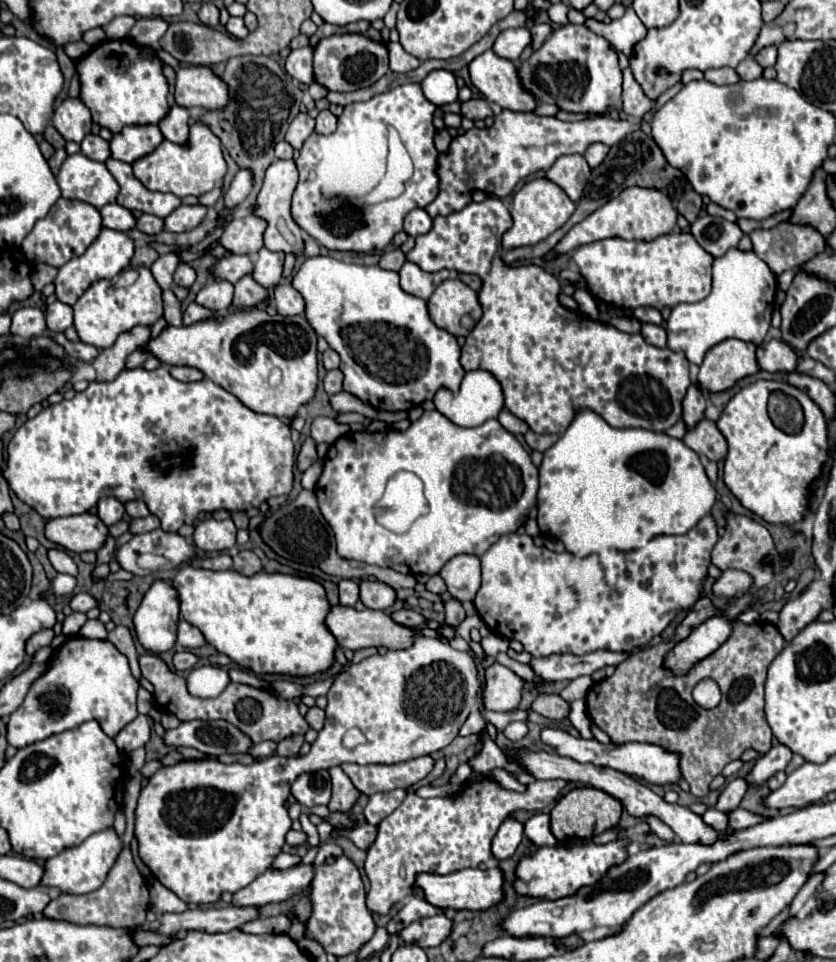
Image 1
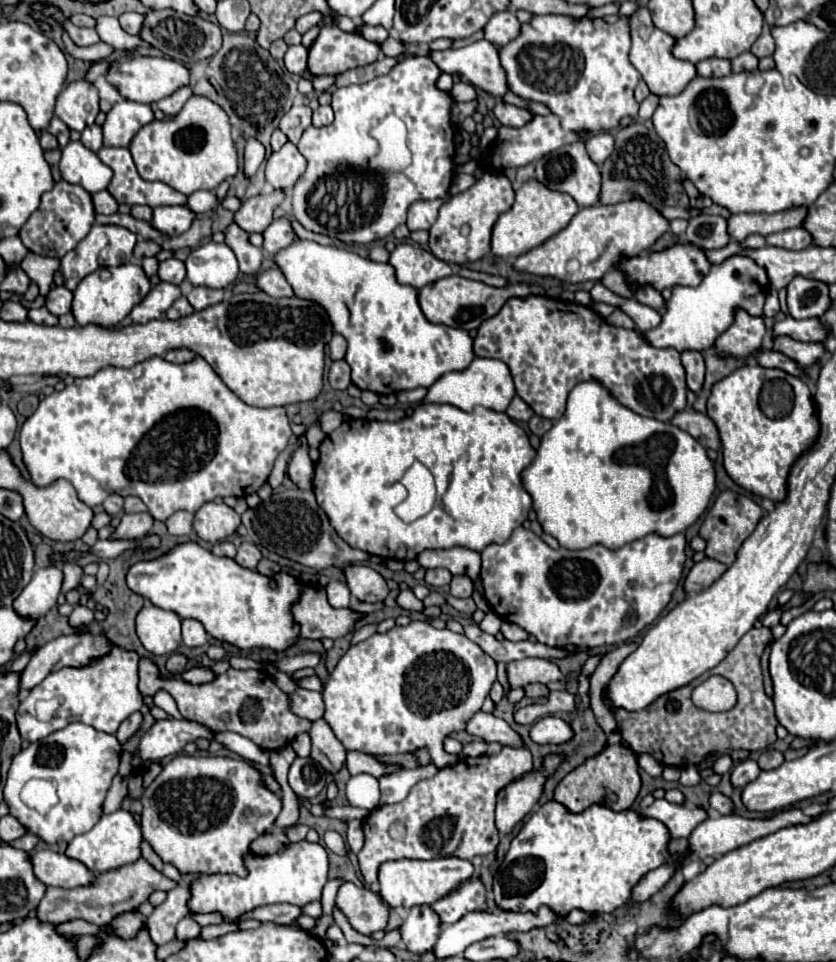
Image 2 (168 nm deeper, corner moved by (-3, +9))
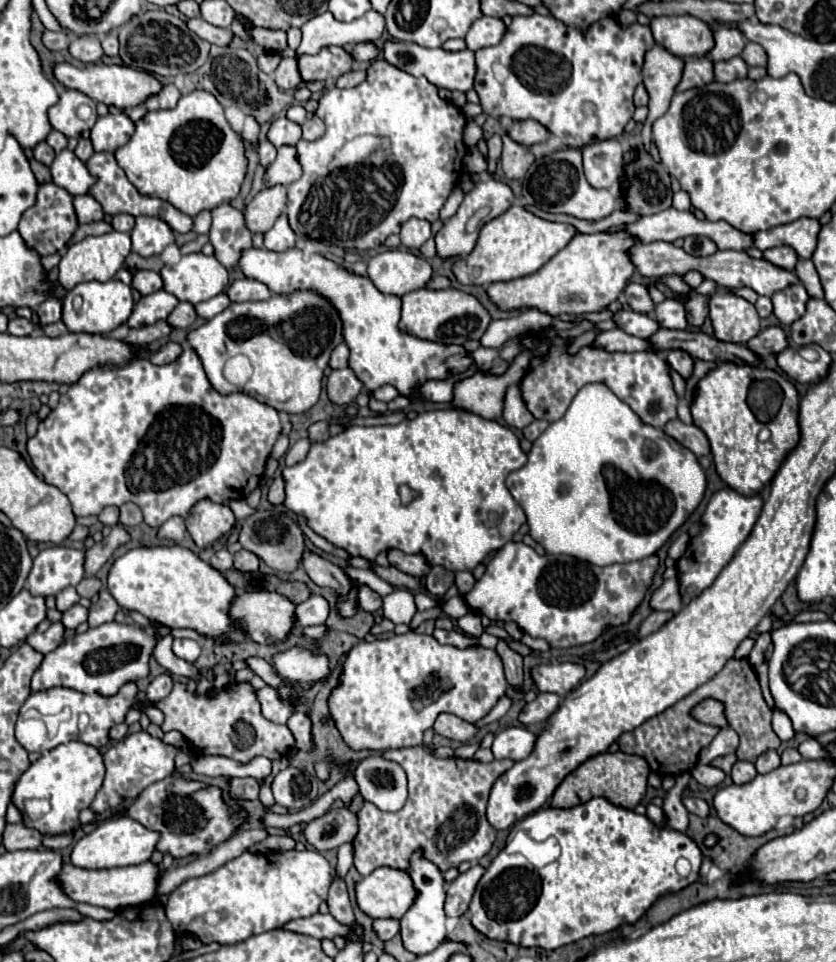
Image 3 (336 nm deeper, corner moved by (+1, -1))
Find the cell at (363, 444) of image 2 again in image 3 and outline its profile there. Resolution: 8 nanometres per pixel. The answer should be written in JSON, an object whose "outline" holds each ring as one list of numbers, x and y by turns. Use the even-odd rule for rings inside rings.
{"outline":[[436,409,424,411,416,419,404,419,398,425,348,427,340,435,326,439,326,443,314,443,302,463,282,471,286,481,284,505,294,513,304,513,314,533,354,557,374,561,380,553,400,549,424,555,430,565,442,565,450,571,472,571,490,553,504,547,526,523,522,507,506,487,508,473,524,465,526,453,508,427,468,411],[402,483,408,483,420,497,408,507,386,503,386,499,390,501,392,495,398,495,396,489]]}

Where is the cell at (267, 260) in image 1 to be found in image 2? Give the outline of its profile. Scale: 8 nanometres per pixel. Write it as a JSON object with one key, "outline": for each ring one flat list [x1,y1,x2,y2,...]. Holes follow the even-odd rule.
{"outline":[[280,217,280,219,274,219,272,225,264,231,262,249,268,255,274,255,274,253,278,253,278,249,284,249,286,245,290,245,294,239,296,239,296,235,294,235,290,219,288,217]]}

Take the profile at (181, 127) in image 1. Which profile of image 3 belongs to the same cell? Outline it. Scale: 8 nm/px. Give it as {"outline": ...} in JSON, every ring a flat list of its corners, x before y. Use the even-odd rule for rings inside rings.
{"outline":[[166,83,158,95,154,95,154,97,150,97,150,99,146,101,146,107,148,107,148,111,174,109,180,97,182,97,182,95,180,95,180,91,178,91,172,83]]}

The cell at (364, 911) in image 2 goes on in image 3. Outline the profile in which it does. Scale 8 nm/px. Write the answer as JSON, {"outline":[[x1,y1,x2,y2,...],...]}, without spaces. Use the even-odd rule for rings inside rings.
{"outline":[[374,919,372,921,372,929,378,935,378,939,388,941,400,931,400,923,396,919]]}

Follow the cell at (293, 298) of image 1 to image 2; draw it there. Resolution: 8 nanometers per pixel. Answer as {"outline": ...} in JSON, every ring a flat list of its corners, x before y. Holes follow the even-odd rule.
{"outline":[[266,269,262,273,256,275,256,287,264,293,268,293,270,297,292,297,294,291,290,289,288,281,282,277,282,273,278,269]]}

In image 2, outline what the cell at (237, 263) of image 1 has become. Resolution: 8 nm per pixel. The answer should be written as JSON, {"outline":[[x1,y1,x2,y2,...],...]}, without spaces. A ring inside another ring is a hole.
{"outline":[[202,243,190,251,184,261,186,281,194,287,226,289,238,277,234,251,224,243]]}

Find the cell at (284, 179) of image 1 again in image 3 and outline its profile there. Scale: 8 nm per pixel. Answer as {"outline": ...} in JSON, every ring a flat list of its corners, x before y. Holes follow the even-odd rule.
{"outline":[[280,147,276,161,266,169,266,187,274,185,290,185,298,181,302,175,302,167,296,157,294,147]]}

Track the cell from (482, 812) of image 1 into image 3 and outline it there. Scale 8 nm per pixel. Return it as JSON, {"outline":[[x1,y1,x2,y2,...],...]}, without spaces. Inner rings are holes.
{"outline":[[420,745,384,751,382,757,396,761,406,771,412,789,406,805,396,813,378,811,368,803,358,813,360,831,354,839,354,867,362,877,384,865,408,869,410,855,418,849,440,871,458,867,464,861,478,861,490,851,496,833,486,819,486,803,494,781,514,765,512,759,494,759,492,763,458,757,438,759]]}

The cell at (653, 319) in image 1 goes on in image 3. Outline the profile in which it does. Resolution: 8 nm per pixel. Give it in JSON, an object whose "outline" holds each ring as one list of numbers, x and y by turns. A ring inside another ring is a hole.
{"outline":[[630,283,626,289,624,289,624,295,626,295,626,301,628,305,638,311,638,313,644,313,644,315,652,315,654,313,654,303,648,295,648,289,644,285,638,285,638,283]]}

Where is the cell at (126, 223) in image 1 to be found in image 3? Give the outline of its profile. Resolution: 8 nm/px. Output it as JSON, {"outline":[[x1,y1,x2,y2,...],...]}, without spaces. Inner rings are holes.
{"outline":[[92,195,74,197,74,209,76,209,76,215,78,215,80,223,92,223,92,221,102,221,104,219,102,205]]}

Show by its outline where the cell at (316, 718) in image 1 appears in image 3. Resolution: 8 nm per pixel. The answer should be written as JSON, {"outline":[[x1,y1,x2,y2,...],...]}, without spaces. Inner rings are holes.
{"outline":[[274,687,260,689,258,701,262,705,262,715,272,723,286,723,286,719,290,719,290,715,296,711,296,707,290,707,290,703,282,703,282,699,278,699]]}

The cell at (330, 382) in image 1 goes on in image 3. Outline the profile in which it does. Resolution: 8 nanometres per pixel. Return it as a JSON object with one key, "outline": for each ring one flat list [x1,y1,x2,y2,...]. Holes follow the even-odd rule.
{"outline":[[334,369,328,377,328,397,336,405,348,405,362,391,362,383,352,369]]}

